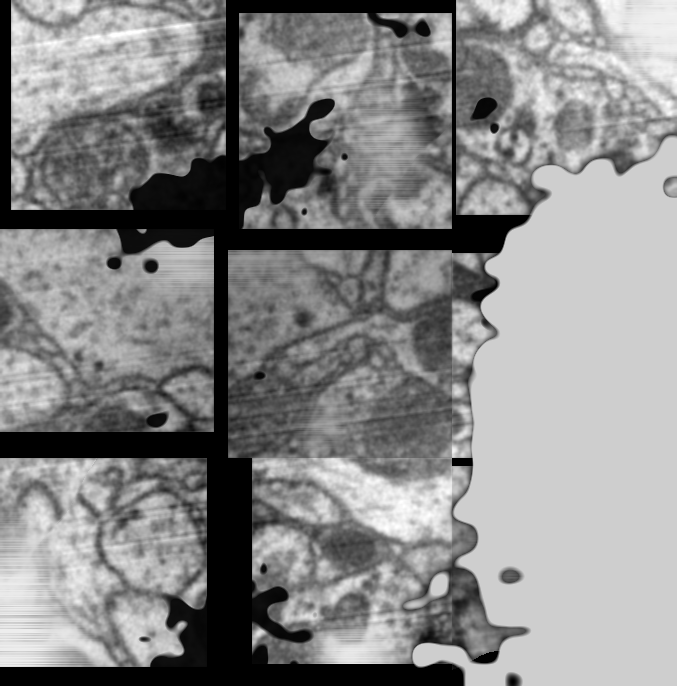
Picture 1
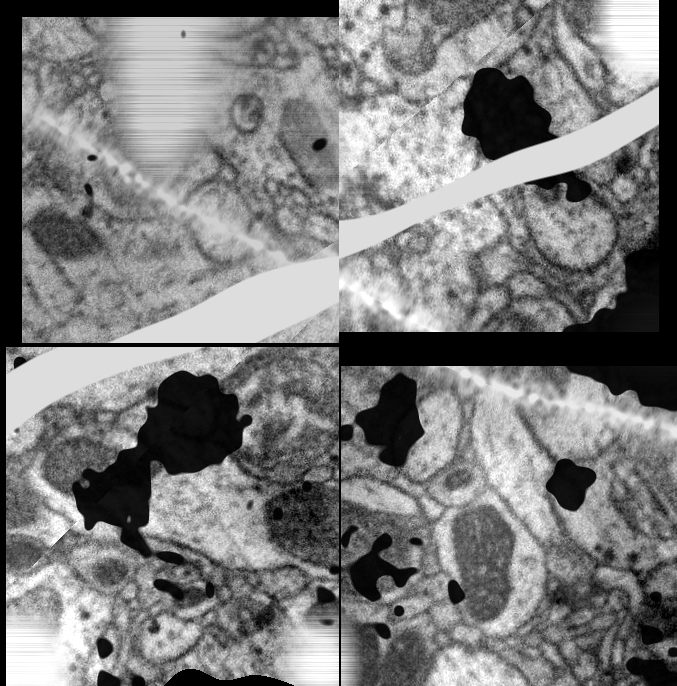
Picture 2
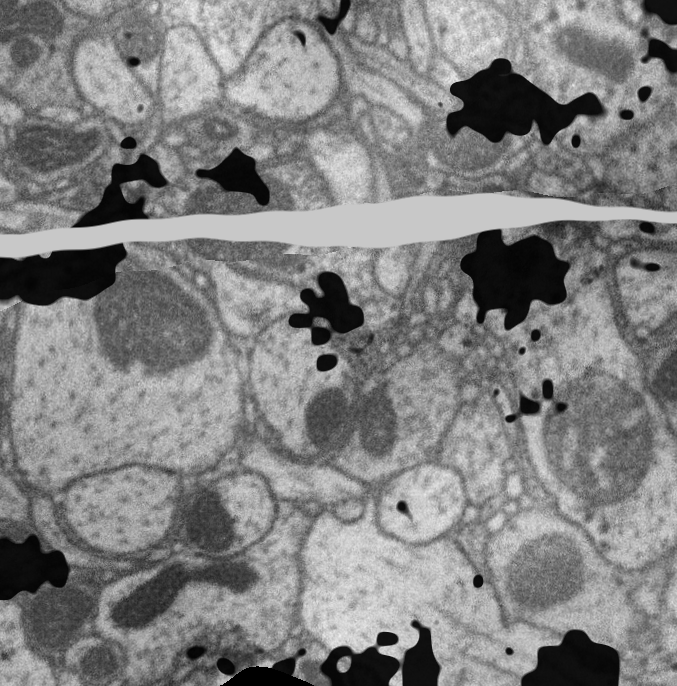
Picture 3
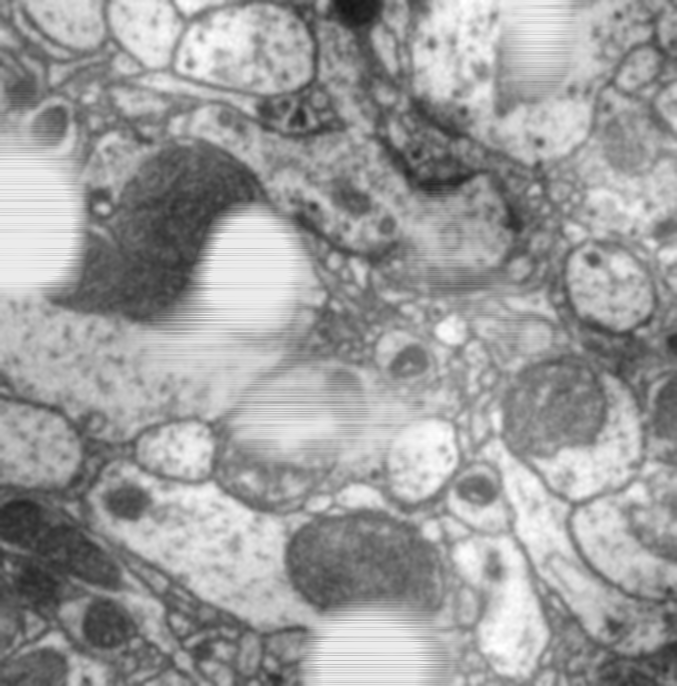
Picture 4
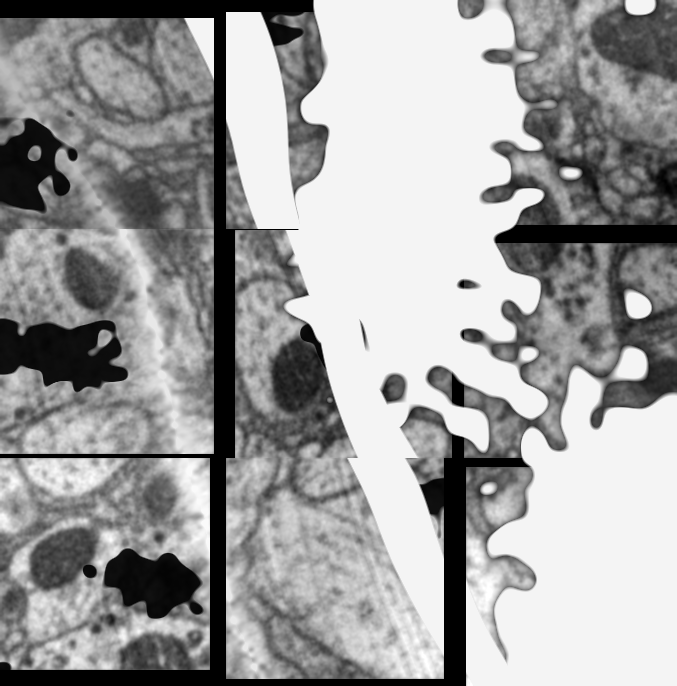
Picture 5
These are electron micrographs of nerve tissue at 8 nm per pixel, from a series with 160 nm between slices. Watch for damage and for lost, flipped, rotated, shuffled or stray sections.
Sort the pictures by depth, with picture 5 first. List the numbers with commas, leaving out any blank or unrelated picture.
5, 3, 4, 2, 1

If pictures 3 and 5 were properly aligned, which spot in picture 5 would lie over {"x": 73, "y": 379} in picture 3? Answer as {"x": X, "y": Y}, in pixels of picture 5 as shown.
{"x": 42, "y": 306}

